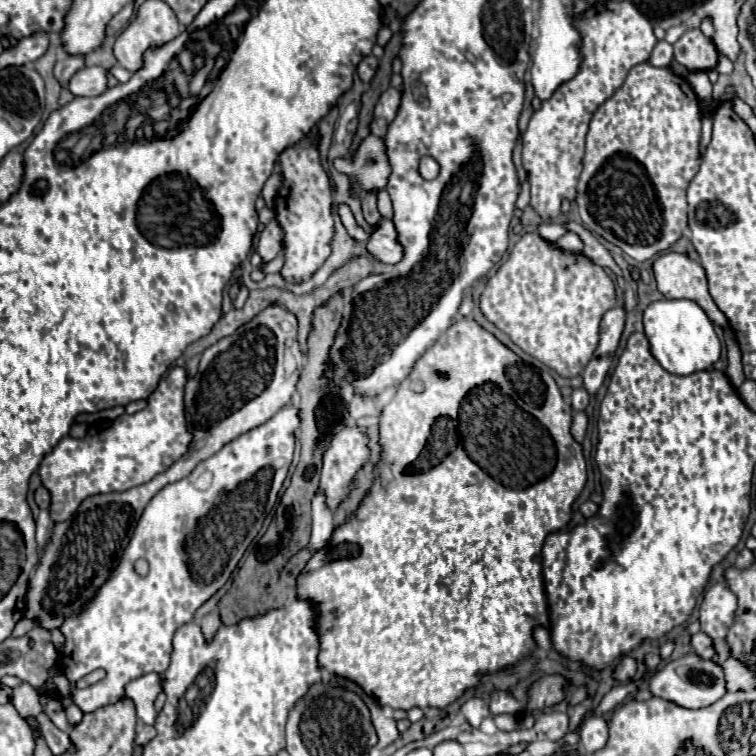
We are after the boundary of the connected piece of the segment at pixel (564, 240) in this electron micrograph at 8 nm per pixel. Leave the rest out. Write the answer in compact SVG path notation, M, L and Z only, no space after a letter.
M567 233L565 237L561 237L561 239L557 239L555 243L551 243L555 249L561 249L561 251L567 251L567 253L581 253L581 249L583 249L583 243L581 243L581 239L575 235L575 233Z

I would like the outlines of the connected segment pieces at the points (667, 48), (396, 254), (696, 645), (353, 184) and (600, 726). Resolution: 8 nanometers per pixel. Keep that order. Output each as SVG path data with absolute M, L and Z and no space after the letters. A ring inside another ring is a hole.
M659 41L649 57L649 63L655 67L667 67L671 61L673 61L673 47L667 41Z
M381 219L379 227L373 231L373 235L367 243L367 249L375 259L379 259L381 263L387 263L387 265L399 263L405 253L403 245L399 243L395 225L389 219Z
M695 633L695 635L691 637L689 645L693 647L693 653L699 655L701 659L711 659L711 657L715 655L713 643L711 643L711 639L709 639L705 633Z
M373 133L367 135L351 157L335 159L335 167L349 177L349 191L355 197L385 189L391 173L385 141Z
M597 715L585 719L581 723L579 735L581 735L581 743L587 749L587 753L599 751L607 743L607 723L605 723L605 719L601 719Z

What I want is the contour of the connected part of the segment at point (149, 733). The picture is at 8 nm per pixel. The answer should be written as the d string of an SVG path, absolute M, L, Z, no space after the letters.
M139 725L137 727L137 735L135 735L135 743L137 745L145 745L155 737L155 727L151 725Z

